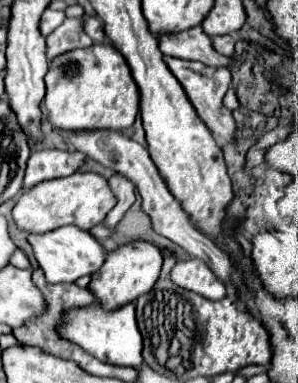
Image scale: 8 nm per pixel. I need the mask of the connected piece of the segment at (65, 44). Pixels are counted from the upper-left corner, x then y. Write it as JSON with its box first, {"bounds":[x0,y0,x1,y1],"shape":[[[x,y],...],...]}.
{"bounds":[45,17,93,61],"shape":[[[81,17],[65,19],[65,23],[61,27],[57,27],[51,35],[47,35],[45,41],[47,41],[47,59],[49,61],[55,59],[57,55],[67,53],[67,51],[93,45],[93,39],[89,35],[85,35],[85,31],[83,31]]]}

